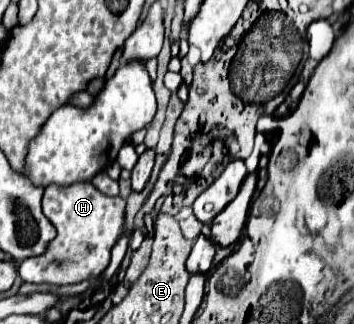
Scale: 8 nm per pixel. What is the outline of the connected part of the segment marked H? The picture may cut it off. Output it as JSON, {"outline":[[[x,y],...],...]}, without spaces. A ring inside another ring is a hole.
{"outline":[[[91,182],[73,184],[73,188],[49,186],[43,194],[43,212],[57,228],[57,236],[39,256],[25,258],[19,264],[23,282],[33,284],[79,284],[97,278],[111,260],[111,250],[125,230],[125,200],[99,192]]]}

